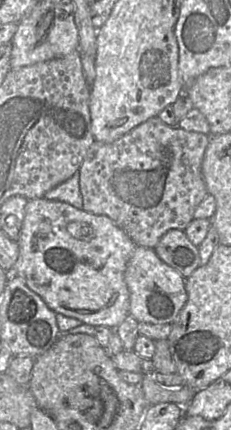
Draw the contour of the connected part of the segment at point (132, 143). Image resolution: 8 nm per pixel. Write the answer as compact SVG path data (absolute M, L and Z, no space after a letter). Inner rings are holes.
M152 117L136 126L125 135L111 143L103 143L94 139L79 169L79 189L82 196L83 210L94 214L104 215L110 218L130 239L137 245L154 249L160 238L171 229L183 230L194 219L194 211L197 206L209 195L202 174L202 162L209 144L209 135L185 131L180 127L172 127L164 124L158 117Z

